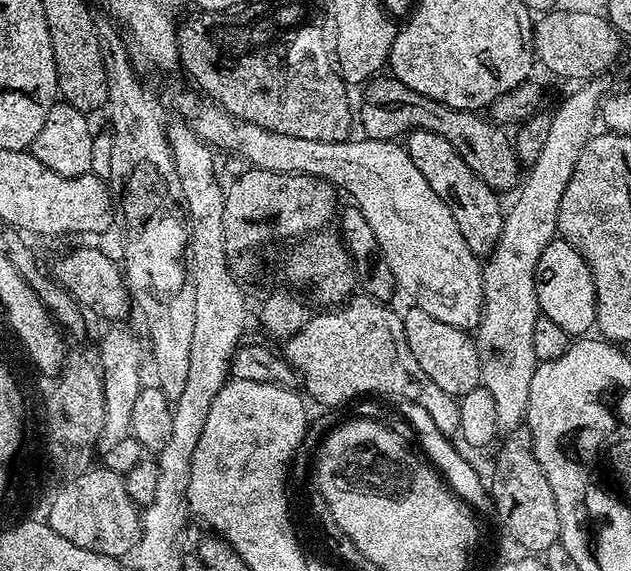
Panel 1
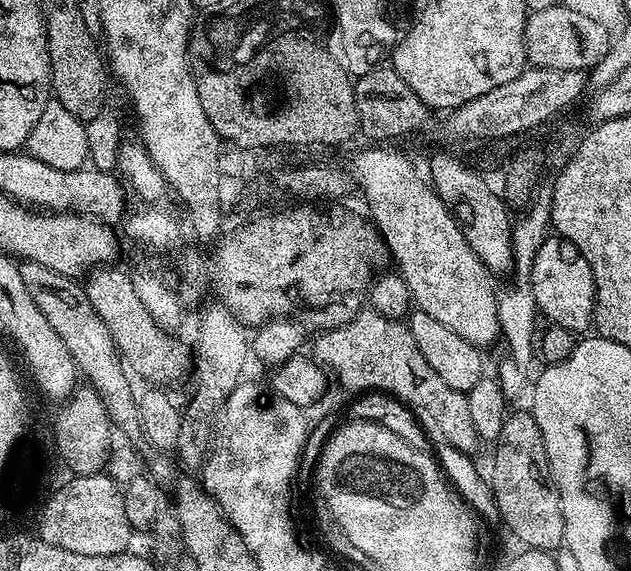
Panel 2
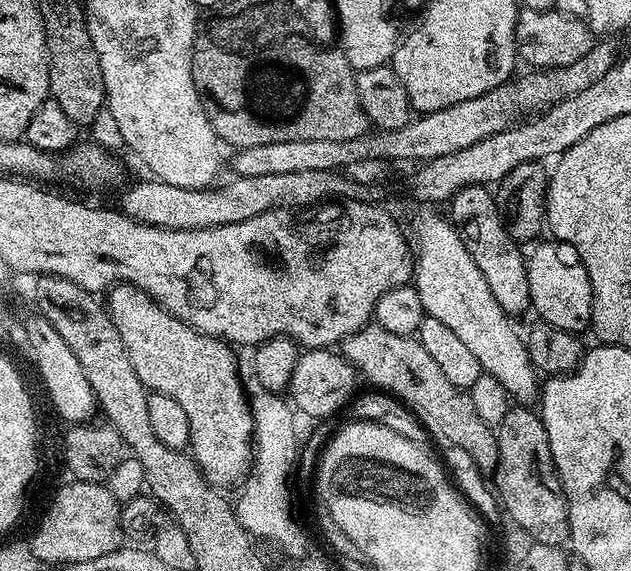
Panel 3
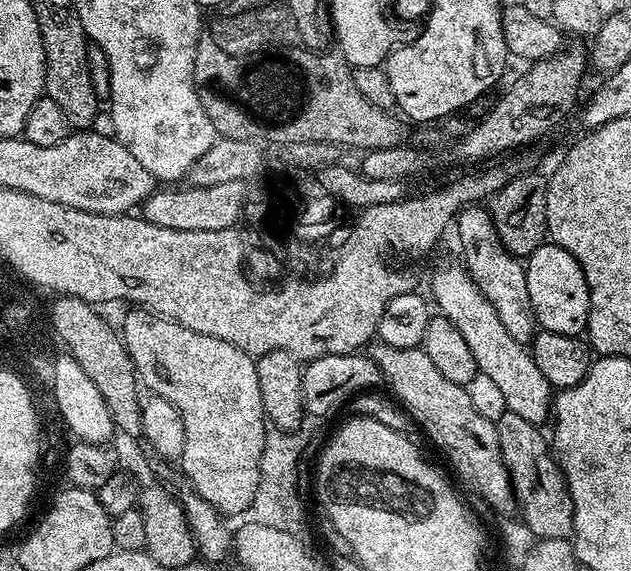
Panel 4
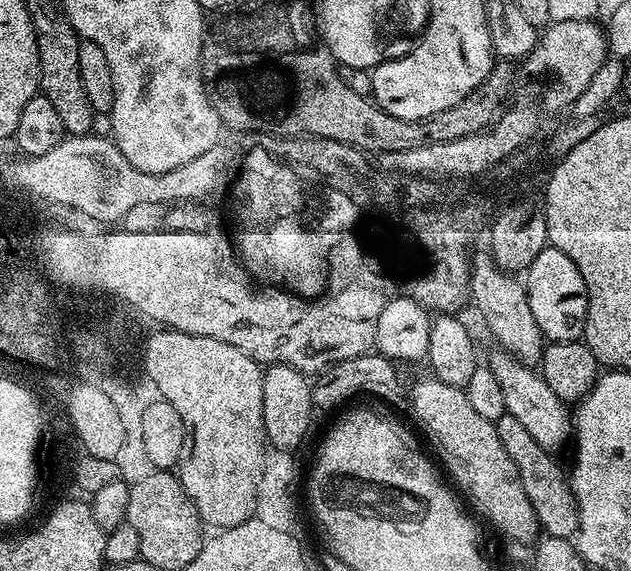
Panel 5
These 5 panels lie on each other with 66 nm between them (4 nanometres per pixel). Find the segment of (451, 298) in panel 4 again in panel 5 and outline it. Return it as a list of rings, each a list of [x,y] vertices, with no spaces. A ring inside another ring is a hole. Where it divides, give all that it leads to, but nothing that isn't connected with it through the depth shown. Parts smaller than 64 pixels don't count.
[[[495,350],[488,356],[486,366],[494,374],[494,378],[498,378],[498,383],[502,386],[502,394],[506,397],[506,413],[509,416],[518,418],[518,422],[522,422],[522,427],[531,434],[534,442],[538,442],[538,446],[549,450],[557,450],[564,443],[569,443],[570,437],[574,432],[574,420],[570,415],[570,408],[565,401],[558,398],[558,394],[554,394],[554,390],[550,390],[550,386],[546,386],[544,377],[540,375],[535,367],[518,362],[509,352],[503,350]]]

